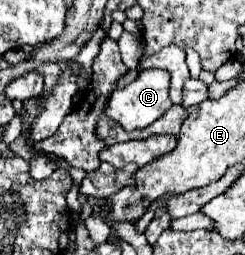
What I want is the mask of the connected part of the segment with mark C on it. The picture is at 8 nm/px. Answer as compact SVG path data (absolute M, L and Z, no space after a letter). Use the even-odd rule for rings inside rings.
M143 70L143 72L139 72L139 76L131 84L117 86L113 90L107 110L105 110L105 116L109 120L117 122L125 132L133 132L133 130L141 130L141 128L147 128L149 124L153 124L169 108L171 108L169 74L163 70Z

